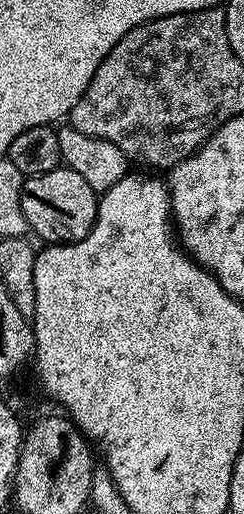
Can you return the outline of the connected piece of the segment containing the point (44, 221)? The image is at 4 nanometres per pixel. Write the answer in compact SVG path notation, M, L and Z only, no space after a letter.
M64 164L44 174L30 175L23 184L21 212L25 212L28 231L32 235L36 234L43 244L80 242L85 236L89 236L98 207L99 199L95 190L80 173Z

